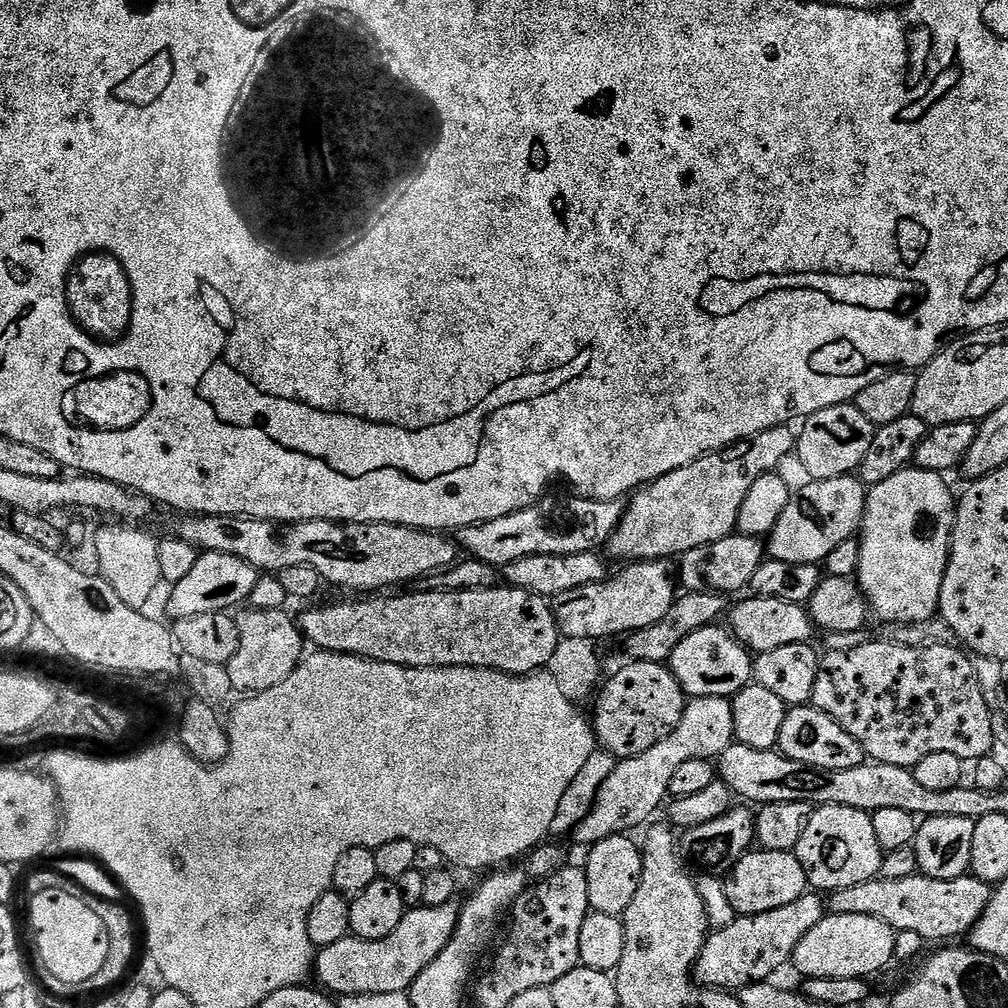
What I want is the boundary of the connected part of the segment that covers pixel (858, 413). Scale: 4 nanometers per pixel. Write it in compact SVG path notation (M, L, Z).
M852 402L818 410L800 426L794 456L800 459L801 466L809 472L807 475L814 480L853 475L859 469L862 458L866 458L870 451L870 442L874 442L877 429L870 418L866 418L866 414L862 414L862 410L858 410Z

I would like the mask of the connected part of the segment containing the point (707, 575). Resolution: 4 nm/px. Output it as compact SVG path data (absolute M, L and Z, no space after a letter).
M733 534L718 542L698 546L678 560L678 584L684 592L722 592L733 594L751 585L758 566L766 559L766 544L759 536Z

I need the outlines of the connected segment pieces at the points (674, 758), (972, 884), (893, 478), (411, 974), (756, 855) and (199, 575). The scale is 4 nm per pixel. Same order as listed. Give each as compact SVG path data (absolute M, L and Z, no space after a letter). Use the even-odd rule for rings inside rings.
M727 696L714 698L691 697L685 703L678 726L662 742L650 746L637 756L620 760L616 768L596 792L596 800L589 813L578 822L574 838L580 844L591 846L611 836L631 833L631 828L643 829L648 819L669 799L668 791L673 775L690 758L715 761L734 743L732 701Z
M965 874L958 878L949 880L939 880L929 876L915 875L910 878L898 878L897 880L874 879L862 882L858 886L846 886L831 893L826 900L826 908L831 915L841 916L842 914L866 914L867 916L877 916L882 922L889 924L896 932L910 930L914 934L922 934L925 942L932 940L944 940L940 942L952 942L955 936L967 937L978 918L986 910L990 902L993 889L989 885L983 884L977 876Z
M909 466L898 474L890 474L886 482L878 482L867 489L864 501L864 521L860 524L858 539L860 541L860 561L855 579L858 581L860 591L864 593L864 599L868 601L868 606L873 617L881 620L881 625L891 626L893 624L918 624L923 620L933 619L937 615L940 607L940 595L942 594L942 582L944 581L944 571L948 565L948 550L952 542L952 523L956 520L957 497L952 497L952 492L948 489L948 484L943 475L930 470L922 470L915 466Z
M455 903L429 908L416 906L405 911L402 922L398 922L398 930L386 938L363 940L350 934L342 938L342 942L334 942L315 953L315 983L336 998L408 992L422 970L446 949L455 932L459 914L460 908Z
M750 850L727 873L724 880L726 898L730 898L730 906L734 906L737 916L753 916L766 914L770 910L778 910L780 906L789 905L808 890L809 882L805 868L793 852Z
M201 552L198 562L194 562L194 570L190 570L190 575L182 578L182 582L171 585L169 592L172 593L168 596L168 612L172 615L171 619L177 621L182 618L194 618L198 614L239 609L247 601L250 590L254 590L257 575L254 566L242 562L242 558L234 558L234 554Z

